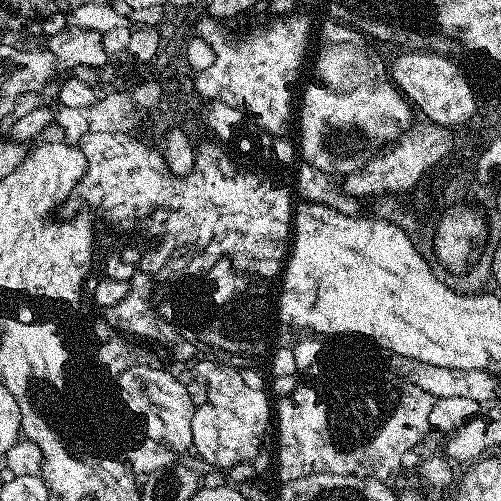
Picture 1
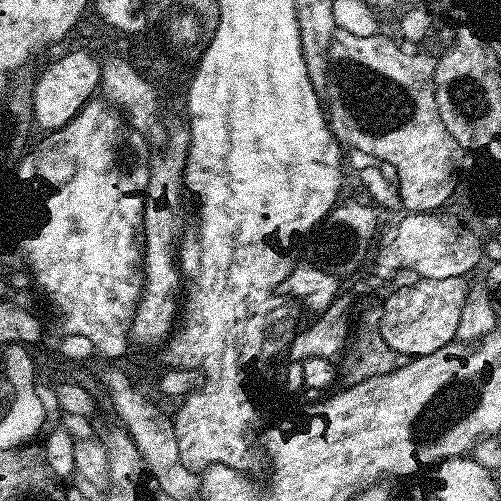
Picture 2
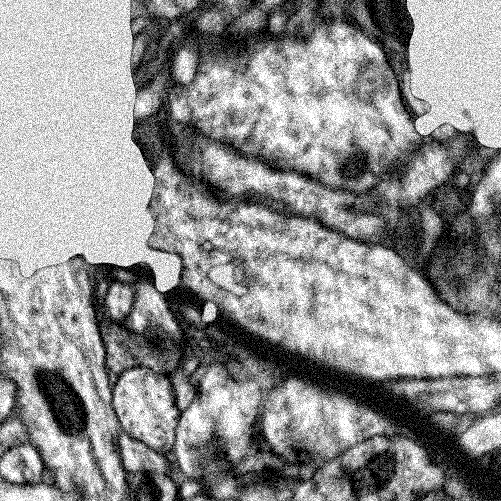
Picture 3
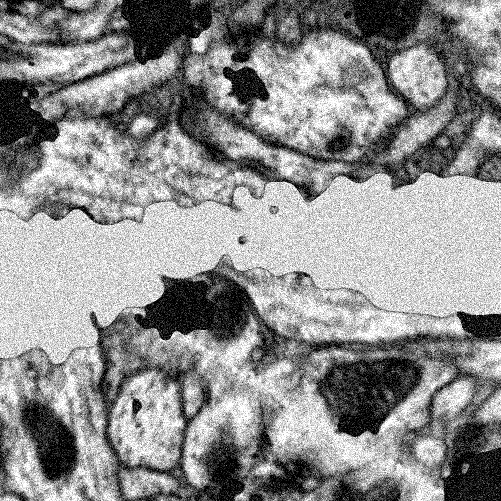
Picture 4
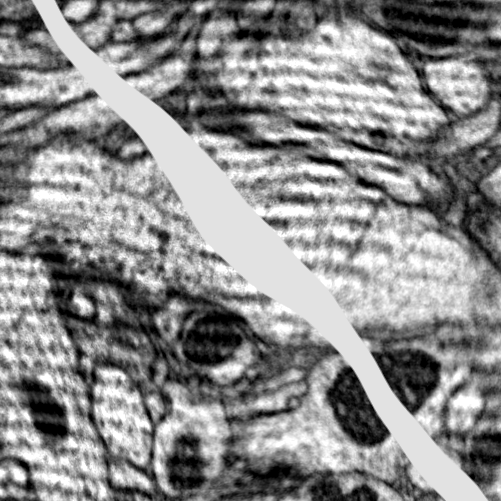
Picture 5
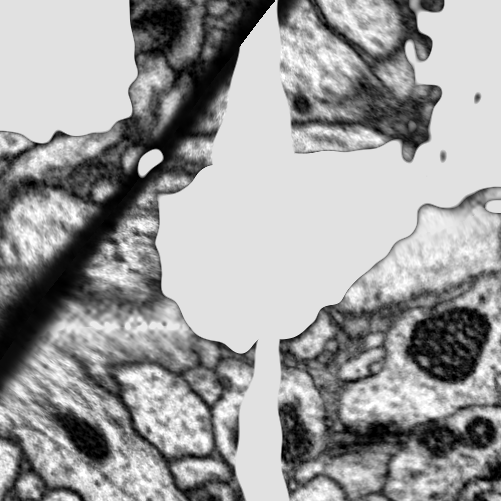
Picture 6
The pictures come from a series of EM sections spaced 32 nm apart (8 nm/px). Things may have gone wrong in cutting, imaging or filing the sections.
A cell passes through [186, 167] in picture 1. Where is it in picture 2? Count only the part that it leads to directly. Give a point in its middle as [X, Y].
[174, 382]

